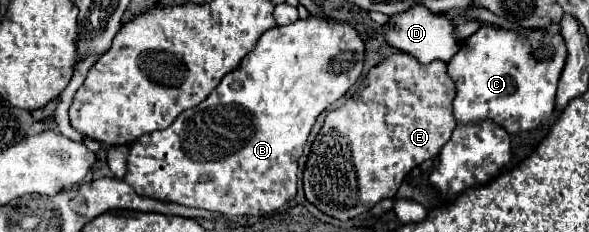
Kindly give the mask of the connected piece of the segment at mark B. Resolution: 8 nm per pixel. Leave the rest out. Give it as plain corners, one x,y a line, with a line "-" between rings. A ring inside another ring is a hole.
311,16
307,20
297,20
295,24
289,24
289,26
275,26
271,30
267,30
259,38
255,50
243,58
241,66
235,72
223,76
221,84
217,86
217,96
215,96
215,92
209,94
201,104
181,112
181,116
177,116
177,120
169,128
165,128
161,132
153,132
149,136
141,136
141,140
133,142
133,146
129,150
129,156
127,156
127,172
125,172
123,180
139,196
163,200
163,202
175,202
175,204
181,204
181,206
205,208
205,210
219,212
219,214
225,214
225,216
263,216
263,214
275,212
277,208
281,208
283,204
287,204
295,198
295,192
297,192
297,160
303,154
303,146
309,138
309,132
311,132
317,116
323,110
327,110
333,102
337,102
357,82
357,78
363,72
363,58
365,58
365,44
359,38
357,30
349,24
341,24
341,22
335,22
335,20
321,20
321,18

